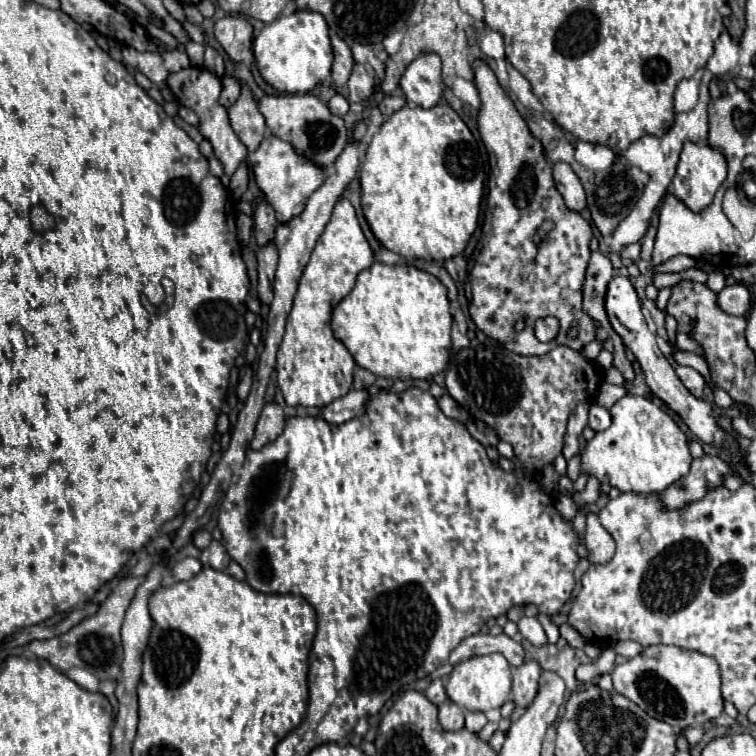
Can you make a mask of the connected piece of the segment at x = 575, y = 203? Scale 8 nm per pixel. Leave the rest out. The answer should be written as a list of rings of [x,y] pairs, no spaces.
[[[557,162],[555,170],[553,170],[553,176],[555,176],[557,190],[565,198],[567,208],[575,210],[575,212],[581,212],[587,206],[587,200],[585,200],[585,190],[583,190],[577,174],[573,172],[573,168],[565,162]]]

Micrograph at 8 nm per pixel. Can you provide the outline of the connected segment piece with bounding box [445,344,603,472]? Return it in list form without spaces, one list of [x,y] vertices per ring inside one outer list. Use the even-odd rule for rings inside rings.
[[[493,344],[461,352],[457,360],[451,362],[447,368],[445,388],[461,406],[465,406],[471,412],[471,416],[489,424],[501,440],[509,442],[515,450],[515,456],[521,458],[527,470],[541,472],[561,454],[569,414],[575,410],[577,404],[595,400],[601,380],[601,368],[569,346],[557,346],[545,356],[519,356],[505,350],[499,344]]]

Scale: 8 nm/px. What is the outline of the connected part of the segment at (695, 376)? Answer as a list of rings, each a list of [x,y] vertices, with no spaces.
[[[677,366],[675,372],[677,372],[679,380],[683,382],[683,386],[685,386],[695,398],[703,398],[705,380],[703,380],[703,376],[701,376],[697,370],[693,370],[693,368],[689,368],[689,366]]]

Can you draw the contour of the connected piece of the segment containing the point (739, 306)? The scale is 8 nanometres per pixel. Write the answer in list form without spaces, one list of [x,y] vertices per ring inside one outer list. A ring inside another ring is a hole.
[[[731,284],[717,294],[717,302],[727,314],[745,316],[751,308],[751,294],[743,284]]]

